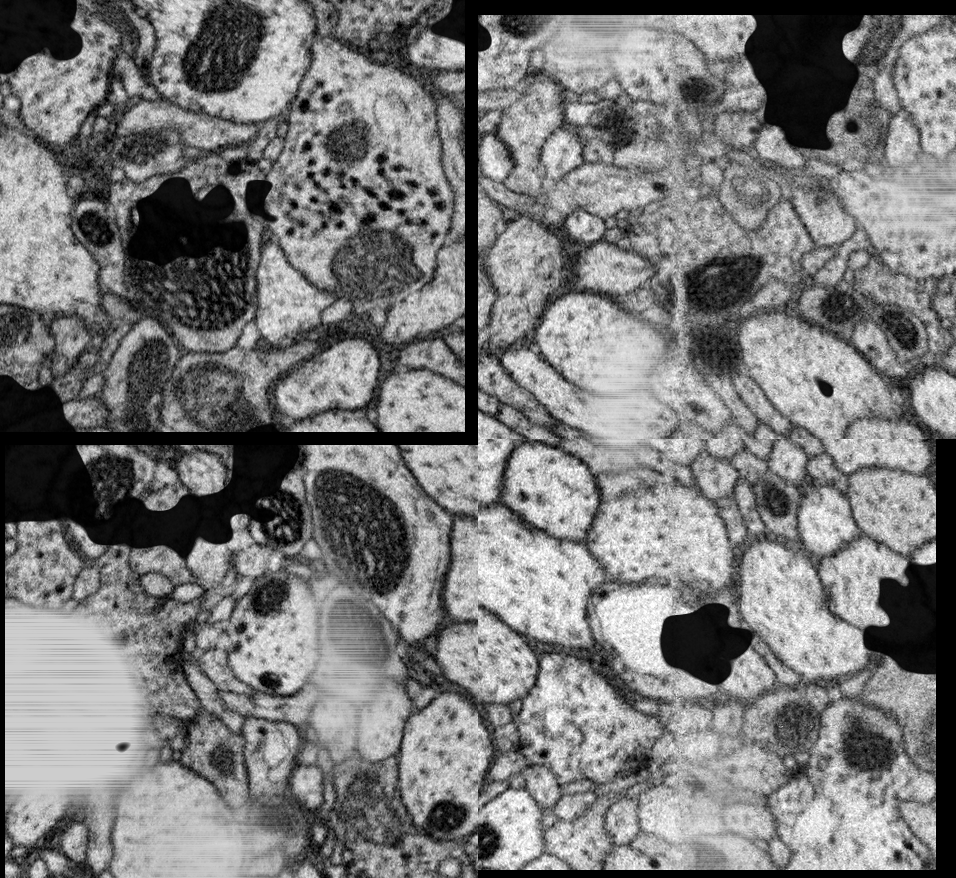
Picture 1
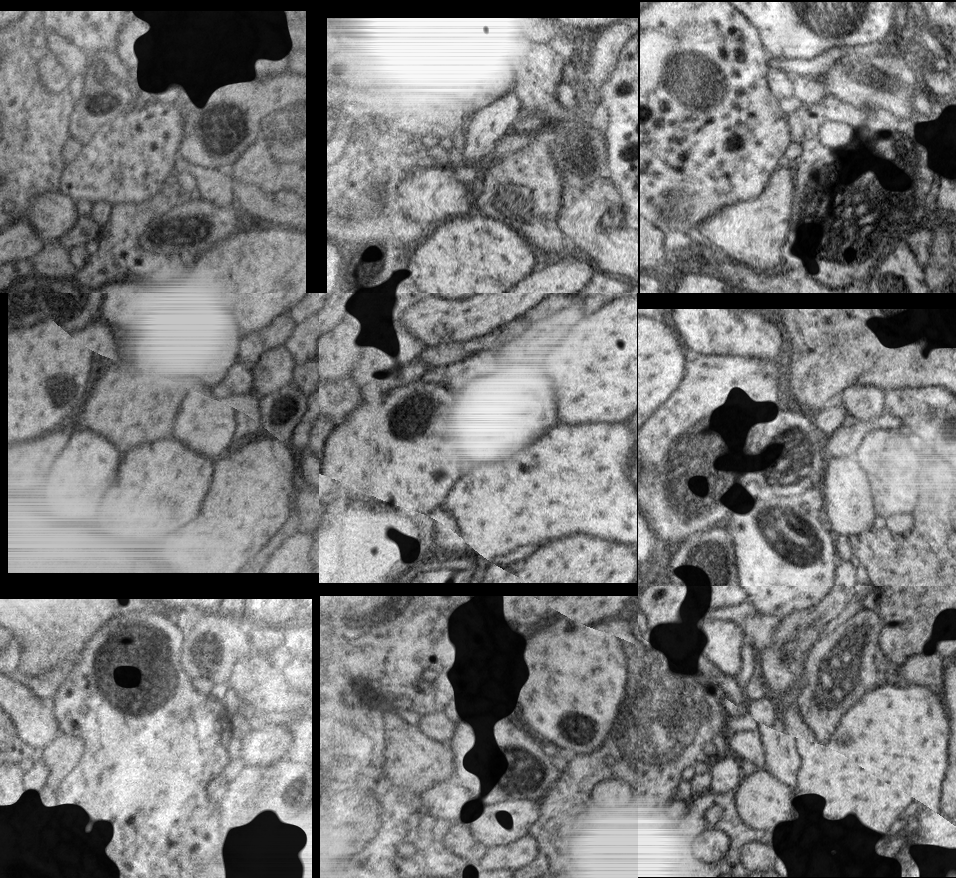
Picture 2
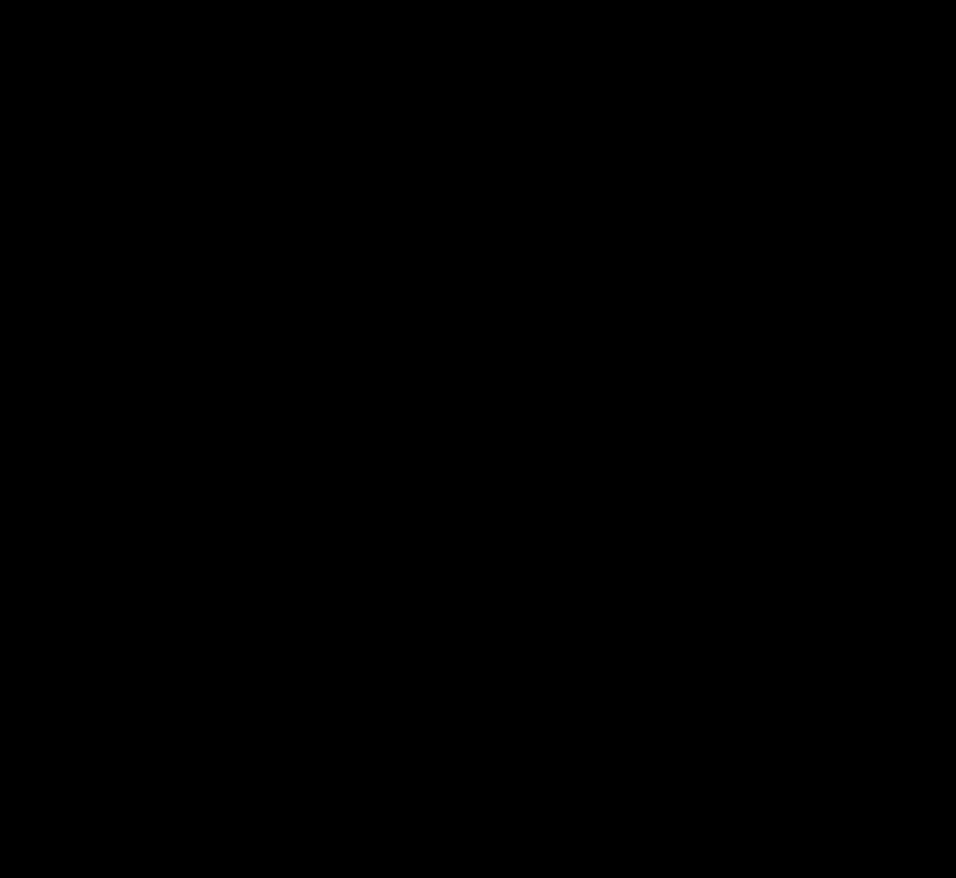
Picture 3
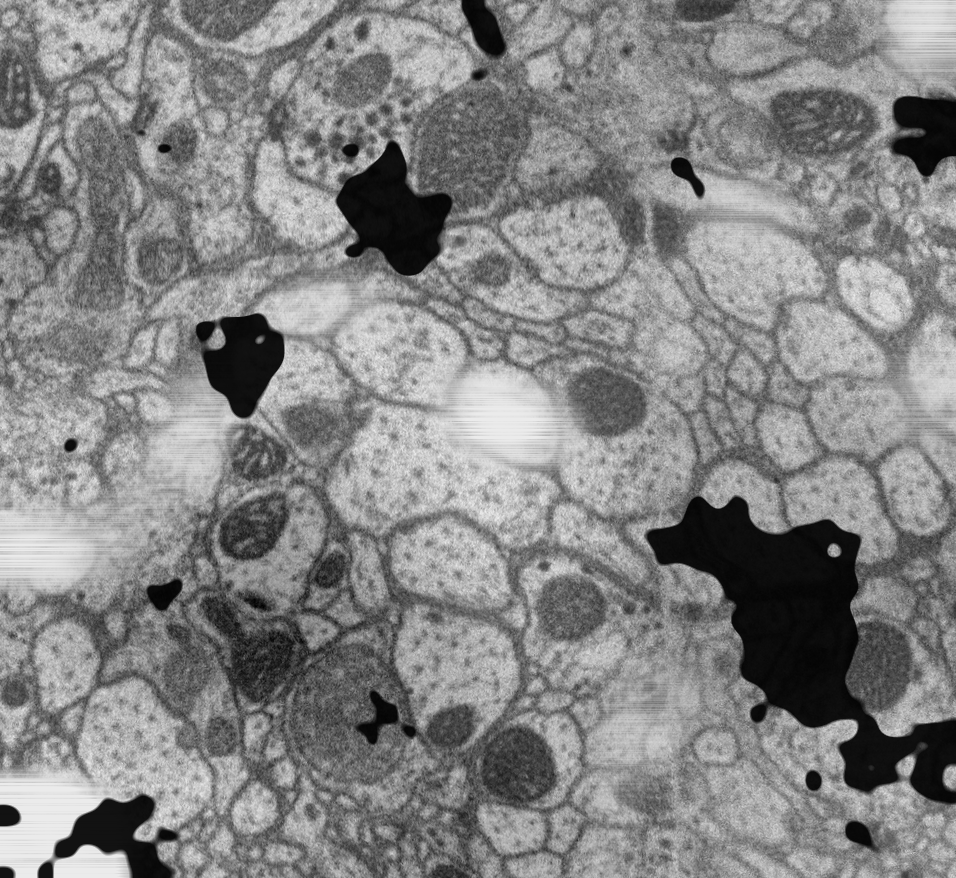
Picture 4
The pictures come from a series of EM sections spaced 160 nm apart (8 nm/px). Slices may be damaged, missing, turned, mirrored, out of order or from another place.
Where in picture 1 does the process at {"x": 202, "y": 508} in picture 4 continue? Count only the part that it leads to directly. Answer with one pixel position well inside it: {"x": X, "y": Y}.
{"x": 206, "y": 558}

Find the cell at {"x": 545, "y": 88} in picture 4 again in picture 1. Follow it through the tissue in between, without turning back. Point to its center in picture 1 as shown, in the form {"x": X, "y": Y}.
{"x": 580, "y": 225}

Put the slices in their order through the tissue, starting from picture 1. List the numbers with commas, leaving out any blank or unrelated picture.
1, 2, 4

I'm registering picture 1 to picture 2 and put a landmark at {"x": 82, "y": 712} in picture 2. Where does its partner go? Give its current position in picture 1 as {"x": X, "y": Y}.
{"x": 923, "y": 779}

